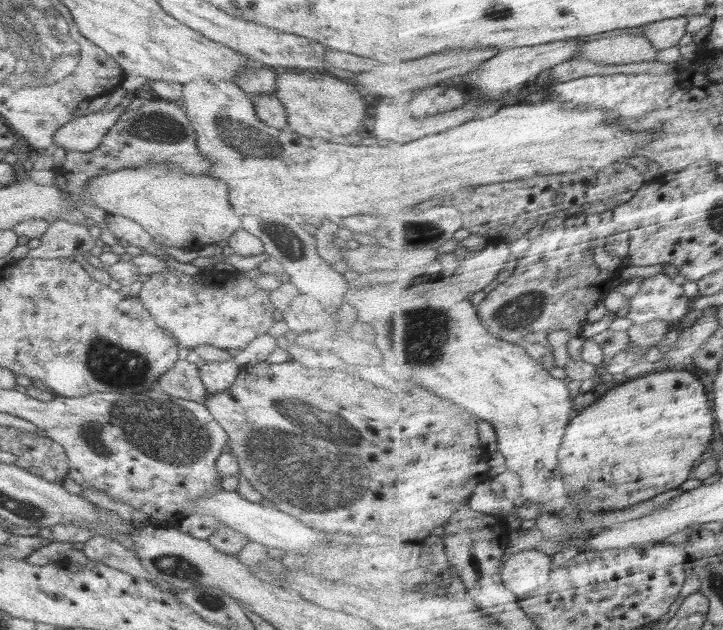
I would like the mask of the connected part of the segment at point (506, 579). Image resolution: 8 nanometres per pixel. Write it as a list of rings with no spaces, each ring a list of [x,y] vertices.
[[[532,549],[511,555],[503,564],[502,584],[508,586],[508,592],[516,595],[522,610],[524,606],[520,602],[532,596],[544,596],[544,592],[548,592],[552,560],[550,554]]]

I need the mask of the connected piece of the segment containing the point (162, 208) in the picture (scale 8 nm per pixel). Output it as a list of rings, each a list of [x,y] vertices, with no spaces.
[[[154,163],[125,168],[90,179],[83,190],[89,204],[99,206],[108,215],[120,215],[140,224],[165,247],[198,250],[200,244],[223,245],[232,232],[242,229],[240,218],[228,202],[224,182],[208,176],[190,176],[180,167]]]

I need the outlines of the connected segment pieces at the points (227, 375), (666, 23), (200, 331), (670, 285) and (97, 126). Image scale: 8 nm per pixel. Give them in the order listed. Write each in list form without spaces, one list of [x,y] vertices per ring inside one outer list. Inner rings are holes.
[[[235,361],[201,362],[199,375],[210,394],[221,393],[229,389],[239,373],[239,365]]]
[[[670,18],[662,20],[660,22],[646,24],[642,26],[645,30],[645,35],[653,44],[658,48],[664,50],[664,48],[672,48],[676,46],[688,30],[688,18]]]
[[[168,266],[164,271],[152,273],[150,278],[143,282],[137,298],[148,309],[156,324],[168,331],[177,340],[180,348],[186,347],[189,350],[211,344],[213,347],[235,353],[244,349],[256,336],[267,333],[275,322],[275,307],[269,299],[269,291],[258,288],[252,279],[244,277],[238,270],[217,271],[212,268],[208,272],[200,271],[196,275],[188,275]]]
[[[660,273],[644,279],[640,291],[630,299],[628,317],[641,325],[653,320],[668,321],[676,328],[686,314],[690,314],[692,297],[684,294],[684,285],[676,284],[670,273]]]
[[[117,105],[112,110],[103,109],[96,113],[75,116],[56,131],[53,147],[62,147],[66,152],[94,150],[100,146],[107,130],[116,124],[125,111],[126,108]]]

